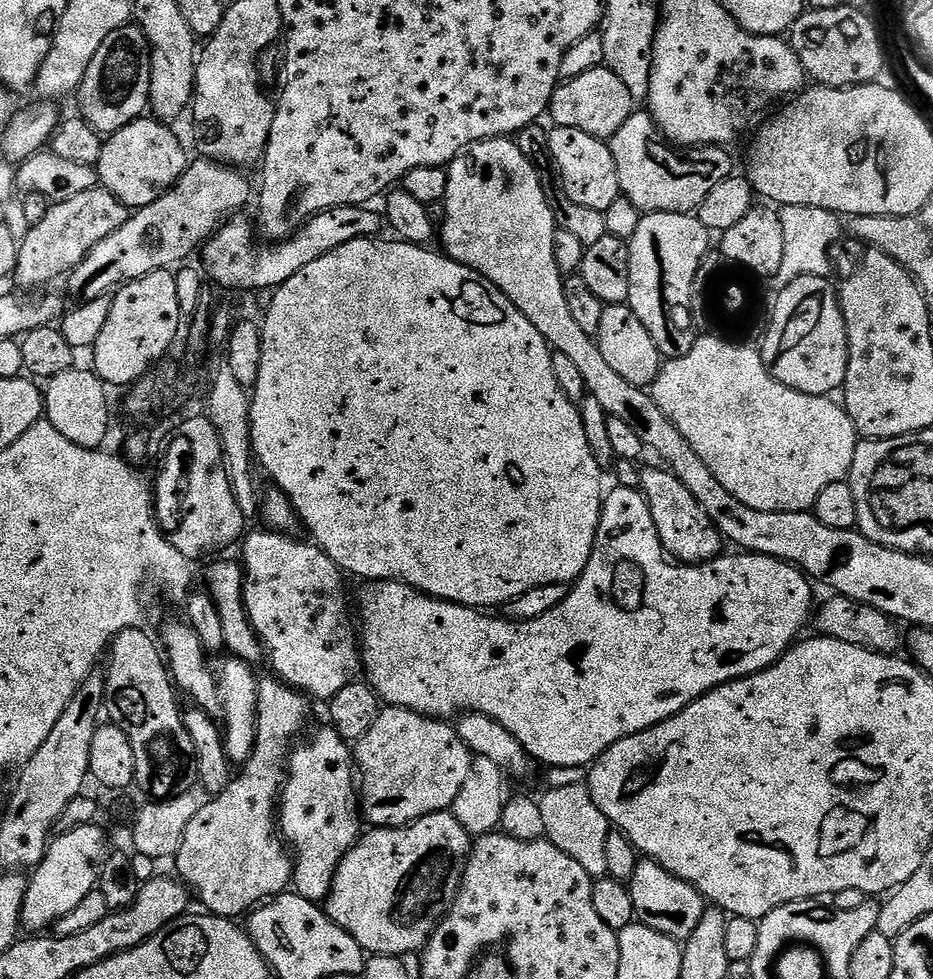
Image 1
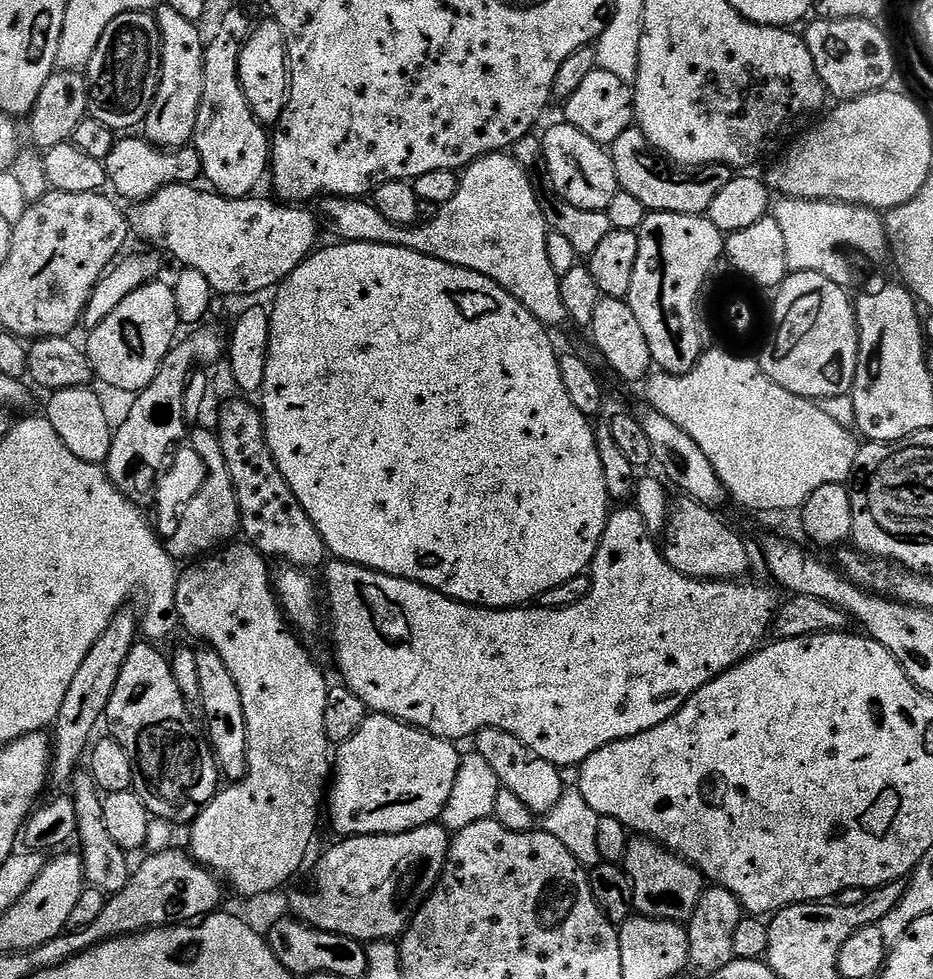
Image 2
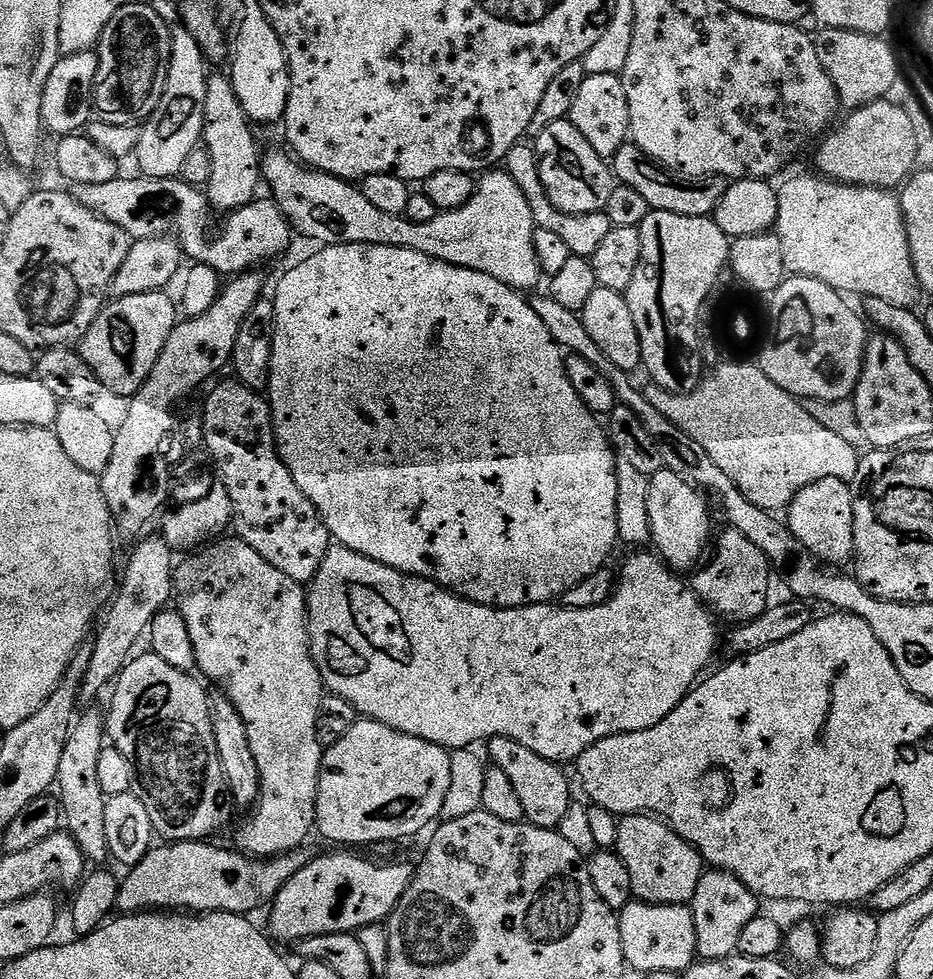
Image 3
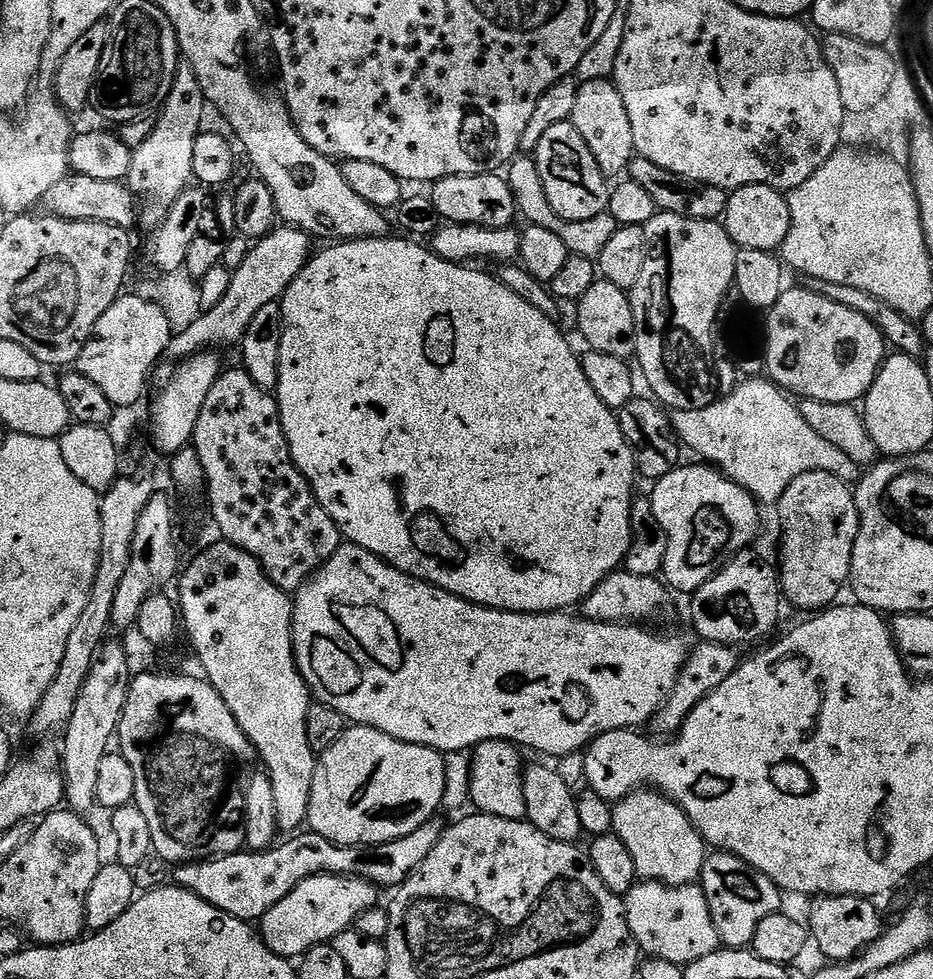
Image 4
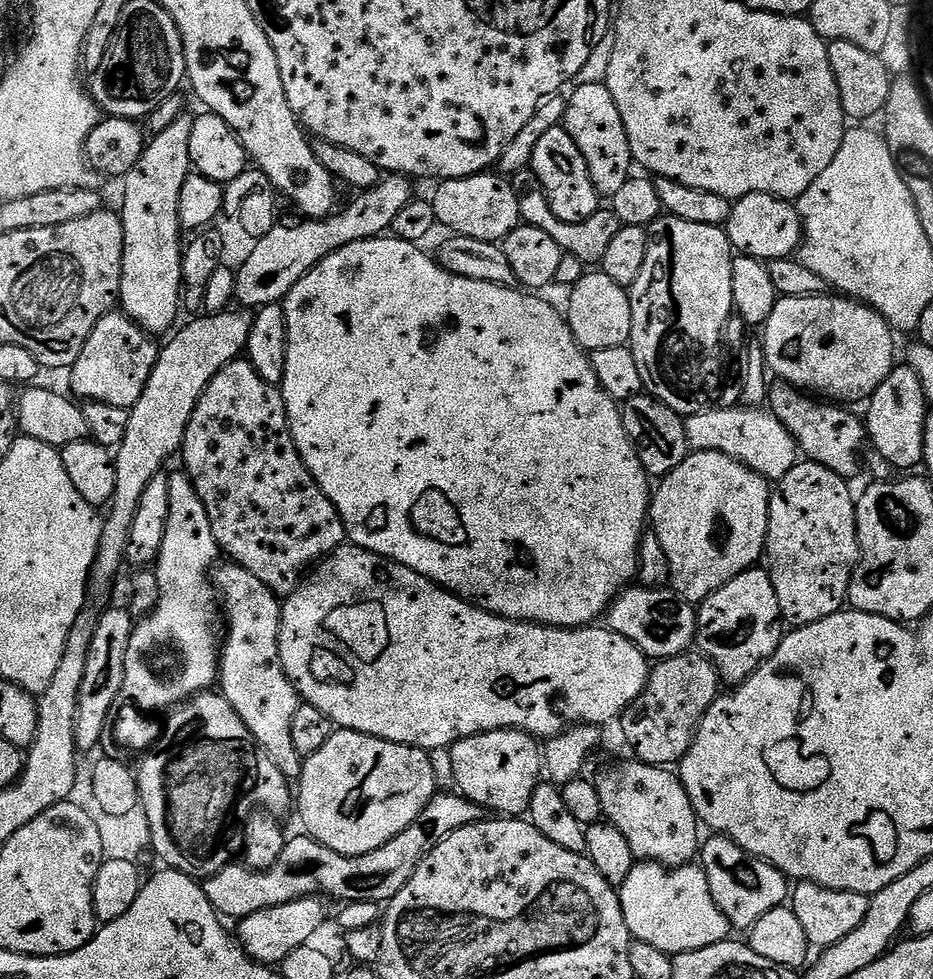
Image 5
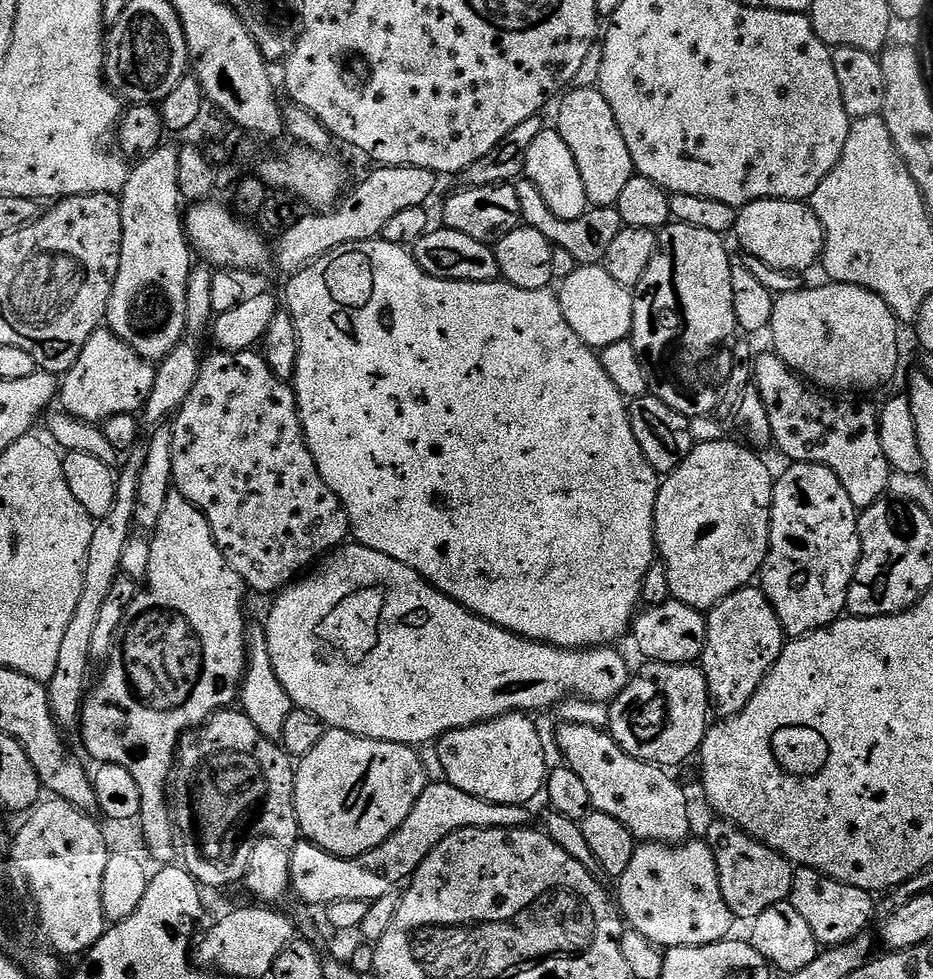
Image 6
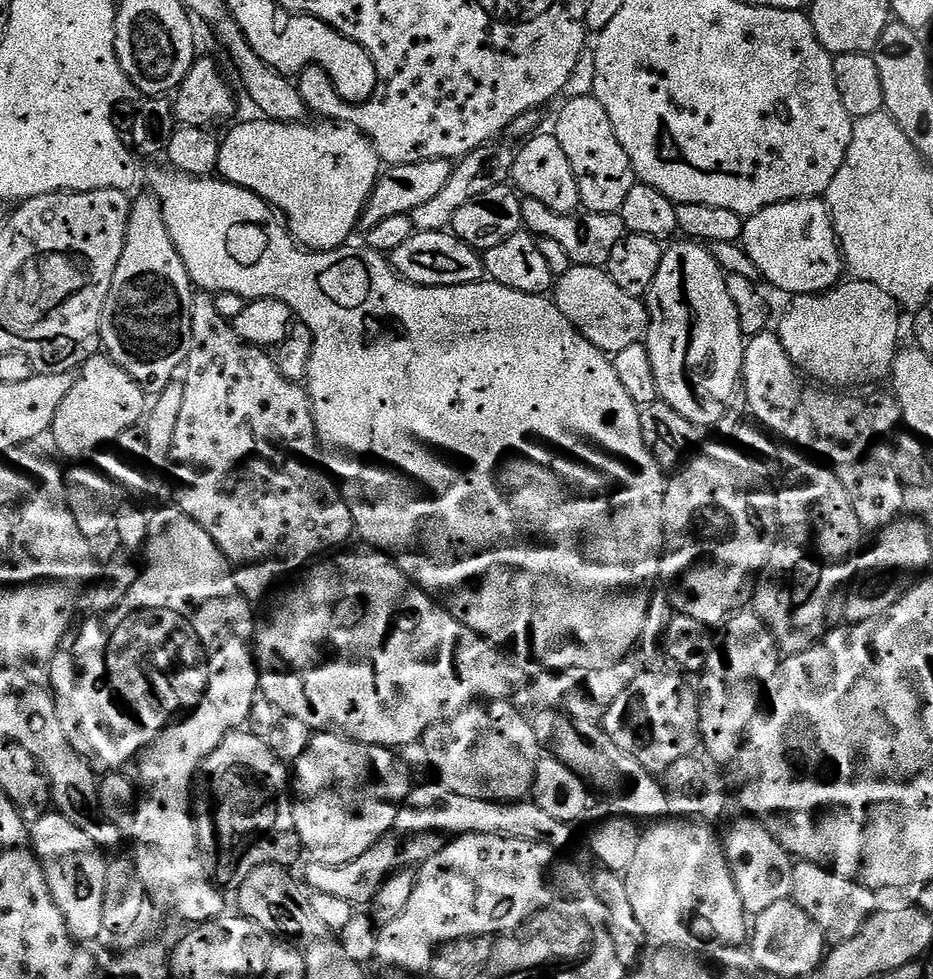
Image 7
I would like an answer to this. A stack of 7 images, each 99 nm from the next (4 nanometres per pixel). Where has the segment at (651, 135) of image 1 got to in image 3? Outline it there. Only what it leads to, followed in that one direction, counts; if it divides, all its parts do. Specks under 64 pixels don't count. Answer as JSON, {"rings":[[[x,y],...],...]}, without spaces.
{"rings":[[[631,142],[624,144],[622,150],[618,150],[618,154],[611,157],[610,167],[620,184],[630,186],[630,190],[638,190],[638,194],[646,198],[649,209],[670,214],[712,216],[718,202],[722,202],[722,194],[726,194],[729,185],[729,181],[723,176],[677,178],[673,173],[649,160],[644,151]]]}

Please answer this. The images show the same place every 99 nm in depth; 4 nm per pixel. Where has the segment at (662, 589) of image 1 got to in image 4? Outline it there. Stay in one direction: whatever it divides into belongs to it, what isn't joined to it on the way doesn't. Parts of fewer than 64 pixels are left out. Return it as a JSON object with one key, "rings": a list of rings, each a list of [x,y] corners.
{"rings":[[[347,542],[341,543],[338,550],[334,550],[332,557],[325,562],[319,570],[312,573],[311,577],[299,588],[294,594],[292,602],[292,649],[294,650],[294,658],[298,670],[302,674],[302,678],[308,683],[309,693],[319,703],[326,706],[334,706],[334,710],[338,710],[338,714],[344,716],[345,721],[351,722],[356,726],[363,726],[365,728],[377,728],[382,730],[382,734],[390,734],[390,738],[401,740],[407,744],[417,744],[418,746],[426,746],[433,748],[438,753],[445,754],[448,752],[465,752],[476,747],[477,744],[486,742],[487,740],[510,740],[513,744],[519,746],[521,749],[533,748],[536,752],[541,752],[544,756],[568,756],[571,752],[579,753],[581,750],[587,749],[588,745],[596,739],[597,736],[602,735],[604,732],[613,732],[614,730],[622,730],[623,728],[629,730],[639,729],[639,724],[647,725],[649,720],[655,716],[656,711],[664,704],[664,699],[670,694],[670,690],[674,686],[674,682],[678,678],[678,674],[682,670],[684,661],[688,659],[689,649],[684,648],[684,640],[680,636],[659,636],[659,631],[649,630],[644,626],[637,626],[635,624],[603,624],[602,622],[594,622],[593,620],[585,620],[579,615],[569,614],[567,611],[563,612],[502,612],[498,608],[481,608],[478,604],[472,604],[469,600],[463,600],[457,596],[452,596],[446,590],[436,588],[432,584],[428,584],[425,580],[416,580],[410,574],[406,574],[402,570],[398,570],[392,564],[381,560],[370,550],[359,548],[356,544],[349,544]]]}

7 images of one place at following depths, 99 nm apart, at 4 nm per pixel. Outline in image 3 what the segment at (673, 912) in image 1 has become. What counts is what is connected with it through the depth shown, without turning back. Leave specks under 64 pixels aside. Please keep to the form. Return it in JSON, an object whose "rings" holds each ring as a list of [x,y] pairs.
{"rings":[[[641,814],[625,816],[618,826],[618,842],[614,849],[616,855],[622,858],[626,871],[630,873],[632,895],[637,901],[646,904],[686,904],[691,905],[694,890],[698,890],[698,882],[704,877],[706,865],[700,858],[700,851],[690,846],[669,824],[659,816]]]}

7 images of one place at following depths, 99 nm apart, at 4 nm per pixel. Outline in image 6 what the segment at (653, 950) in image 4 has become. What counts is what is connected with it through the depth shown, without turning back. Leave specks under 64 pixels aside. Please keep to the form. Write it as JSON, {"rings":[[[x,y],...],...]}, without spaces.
{"rings":[[[689,838],[671,846],[666,844],[653,844],[651,842],[641,843],[637,847],[636,853],[630,858],[630,866],[626,866],[626,870],[618,878],[618,884],[620,884],[618,908],[622,913],[623,919],[630,925],[631,931],[642,934],[650,943],[659,946],[661,949],[697,948],[698,946],[706,946],[707,944],[717,944],[720,940],[727,940],[733,935],[732,924],[734,925],[734,917],[730,906],[726,906],[726,898],[722,898],[722,886],[718,882],[718,870],[714,862],[714,854],[708,849],[707,843],[703,839],[695,840],[695,838]]]}

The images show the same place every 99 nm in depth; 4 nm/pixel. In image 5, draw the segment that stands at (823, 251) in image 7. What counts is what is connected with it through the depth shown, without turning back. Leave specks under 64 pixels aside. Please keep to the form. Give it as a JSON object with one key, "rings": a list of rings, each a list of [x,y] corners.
{"rings":[[[761,192],[758,194],[746,194],[741,200],[733,203],[726,231],[728,240],[739,255],[753,256],[754,259],[765,262],[791,257],[799,249],[802,239],[802,225],[797,205],[787,200],[779,200],[779,198],[770,194],[762,194]]]}

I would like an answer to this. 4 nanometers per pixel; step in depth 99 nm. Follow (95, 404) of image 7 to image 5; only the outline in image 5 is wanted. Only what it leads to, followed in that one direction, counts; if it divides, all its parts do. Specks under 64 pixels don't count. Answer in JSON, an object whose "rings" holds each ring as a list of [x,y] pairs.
{"rings":[[[123,311],[107,312],[98,326],[94,326],[90,338],[86,338],[86,346],[82,346],[82,354],[78,354],[72,364],[71,395],[84,402],[97,400],[110,406],[132,409],[138,398],[142,398],[142,390],[146,390],[146,382],[160,356],[160,348],[152,340],[155,339]]]}

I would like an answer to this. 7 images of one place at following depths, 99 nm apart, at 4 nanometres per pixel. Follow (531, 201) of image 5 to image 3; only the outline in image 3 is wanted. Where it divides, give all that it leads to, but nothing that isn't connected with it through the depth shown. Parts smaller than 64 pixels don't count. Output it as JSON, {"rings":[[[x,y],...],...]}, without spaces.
{"rings":[[[521,142],[513,146],[502,161],[502,168],[503,171],[510,174],[510,178],[514,178],[518,190],[522,190],[522,198],[526,198],[526,202],[530,206],[530,214],[534,214],[537,228],[551,230],[555,236],[559,236],[565,246],[570,246],[572,255],[591,258],[594,250],[598,250],[599,244],[609,236],[613,227],[605,212],[566,214],[562,210],[558,210],[558,206],[554,206],[554,202],[550,202],[550,198],[546,194],[546,186],[542,186],[540,163],[536,157],[535,147],[531,143]]]}

